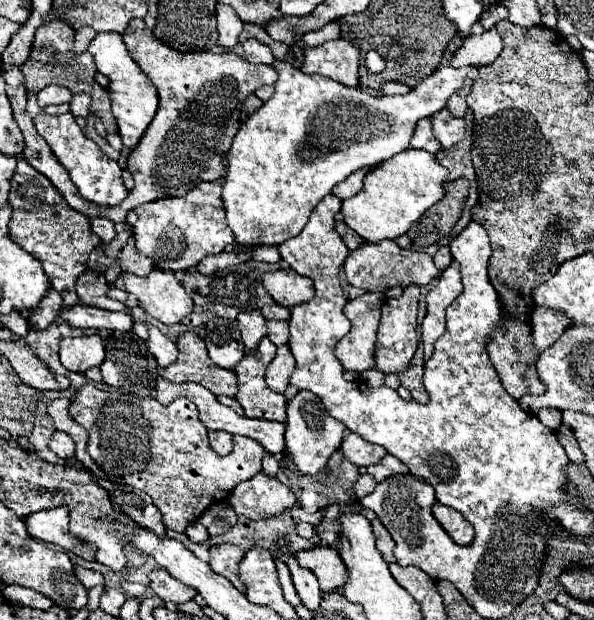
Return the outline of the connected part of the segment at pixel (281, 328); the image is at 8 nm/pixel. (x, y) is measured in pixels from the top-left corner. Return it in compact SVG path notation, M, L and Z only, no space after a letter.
M268 321L268 339L278 347L288 343L288 323L286 321Z

